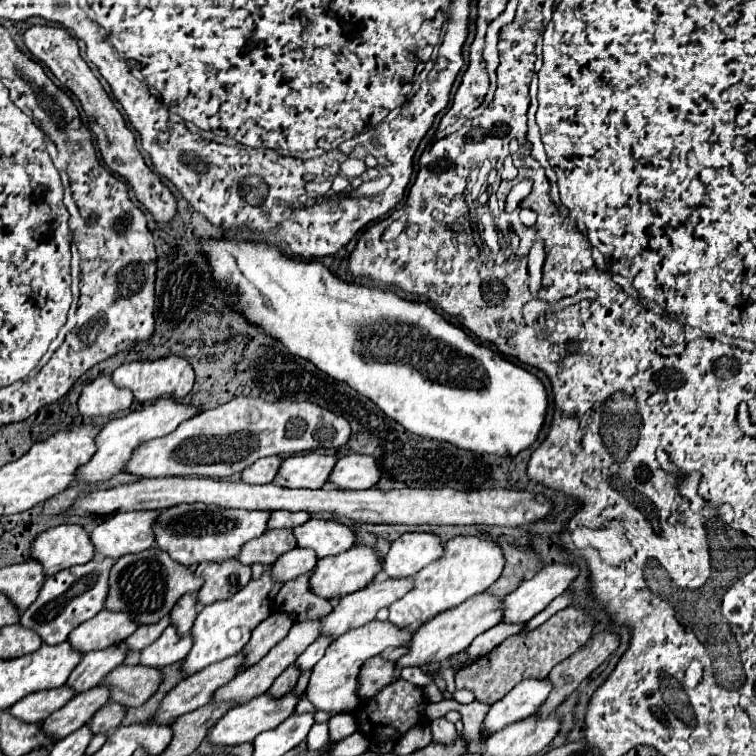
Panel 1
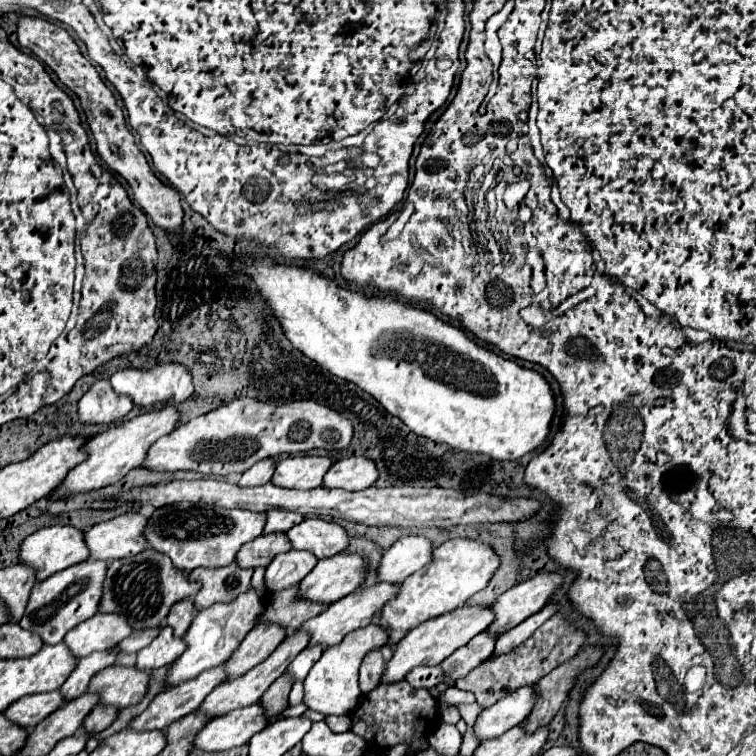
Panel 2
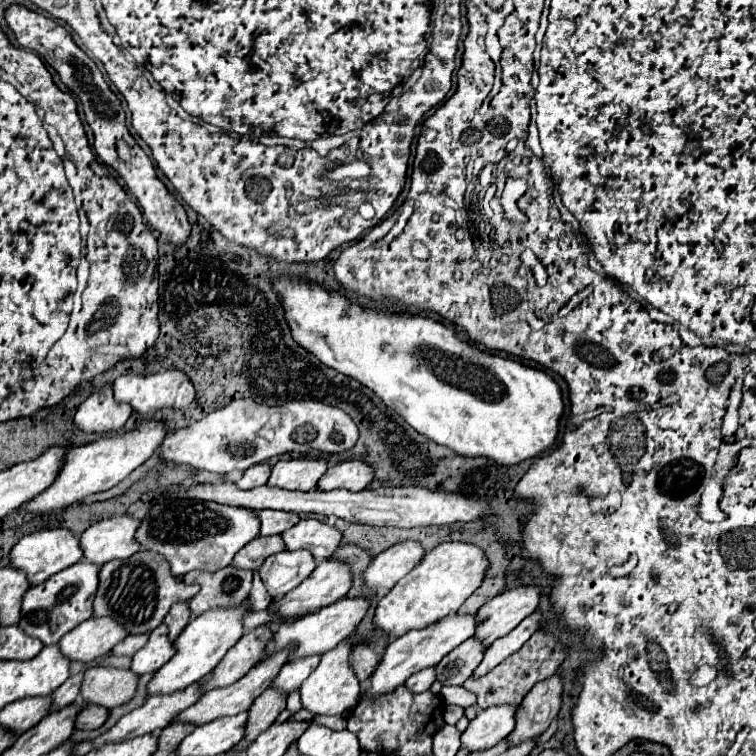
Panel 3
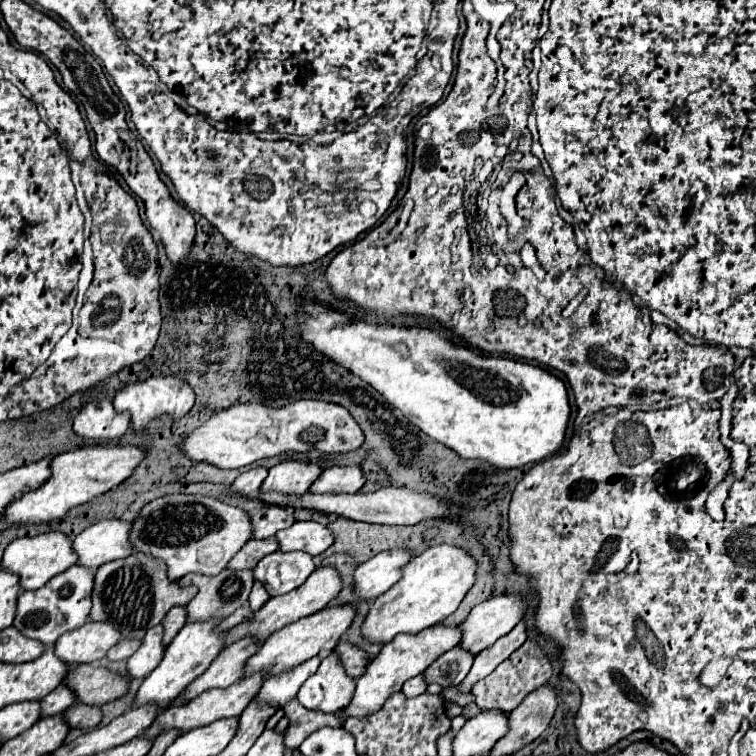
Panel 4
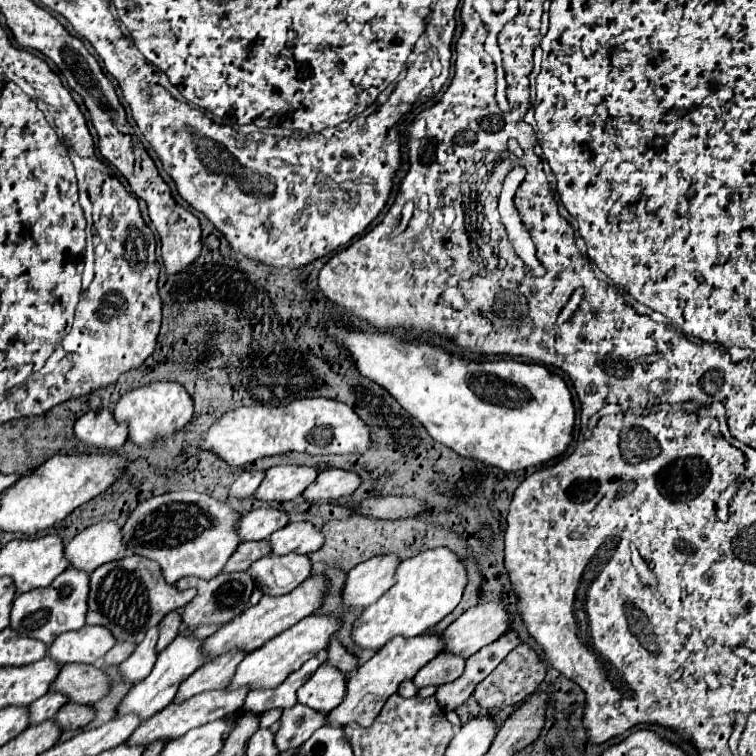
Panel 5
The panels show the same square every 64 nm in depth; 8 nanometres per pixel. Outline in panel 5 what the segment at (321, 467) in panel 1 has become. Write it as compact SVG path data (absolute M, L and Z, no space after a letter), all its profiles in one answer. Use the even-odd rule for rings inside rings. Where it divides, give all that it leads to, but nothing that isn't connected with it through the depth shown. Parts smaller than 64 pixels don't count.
M274 466L266 470L266 478L256 490L256 498L260 500L276 500L286 502L298 498L308 484L312 484L318 476L316 468L310 466Z

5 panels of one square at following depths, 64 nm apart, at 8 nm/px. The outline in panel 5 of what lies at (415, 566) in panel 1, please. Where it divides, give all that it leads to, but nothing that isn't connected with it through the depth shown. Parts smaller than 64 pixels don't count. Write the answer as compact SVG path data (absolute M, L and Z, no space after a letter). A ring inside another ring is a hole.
M382 554L348 570L344 602L360 610L376 602L390 586L394 586L394 574L400 562L402 560L394 554Z

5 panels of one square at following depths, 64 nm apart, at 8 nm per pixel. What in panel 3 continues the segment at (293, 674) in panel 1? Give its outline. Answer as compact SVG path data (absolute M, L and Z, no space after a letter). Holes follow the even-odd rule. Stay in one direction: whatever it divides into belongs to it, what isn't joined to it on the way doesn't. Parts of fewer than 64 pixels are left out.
M266 690L264 694L260 694L258 700L254 700L254 704L248 710L248 724L246 724L246 738L234 748L248 748L250 742L262 734L276 718L278 714L286 708L286 698L282 698L282 694L278 694L278 690Z

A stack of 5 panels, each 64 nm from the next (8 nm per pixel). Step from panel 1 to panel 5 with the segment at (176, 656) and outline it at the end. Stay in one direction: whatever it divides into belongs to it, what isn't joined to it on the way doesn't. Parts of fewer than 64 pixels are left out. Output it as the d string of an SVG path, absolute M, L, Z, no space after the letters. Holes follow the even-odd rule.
M150 628L144 636L144 640L136 646L136 650L132 652L130 658L126 658L122 664L120 664L120 674L124 680L128 682L140 682L144 680L154 664L156 664L156 658L158 658L158 652L156 652L156 640L158 640L158 628Z

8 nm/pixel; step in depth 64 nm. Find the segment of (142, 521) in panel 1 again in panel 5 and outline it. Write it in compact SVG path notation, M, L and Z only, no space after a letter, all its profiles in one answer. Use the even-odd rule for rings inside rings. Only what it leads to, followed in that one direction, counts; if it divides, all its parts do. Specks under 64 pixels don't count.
M98 522L82 530L70 544L66 544L66 556L78 570L94 572L98 566L126 556L122 542L122 526L116 522Z

